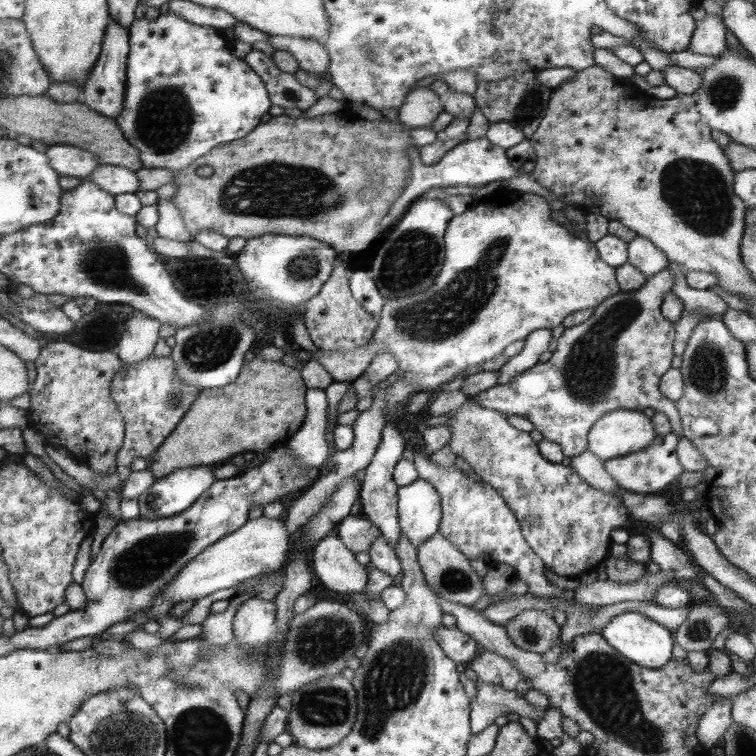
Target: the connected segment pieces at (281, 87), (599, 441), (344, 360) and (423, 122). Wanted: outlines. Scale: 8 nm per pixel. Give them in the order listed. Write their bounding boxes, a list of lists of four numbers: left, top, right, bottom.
[[243,49,317,112],[586,409,656,461],[312,190,620,391],[397,87,443,128]]

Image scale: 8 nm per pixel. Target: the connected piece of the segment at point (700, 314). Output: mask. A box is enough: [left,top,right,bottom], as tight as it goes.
[668,263,726,342]

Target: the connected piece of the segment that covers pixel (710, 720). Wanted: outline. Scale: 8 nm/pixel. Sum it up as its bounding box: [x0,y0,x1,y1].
[695,697,732,749]

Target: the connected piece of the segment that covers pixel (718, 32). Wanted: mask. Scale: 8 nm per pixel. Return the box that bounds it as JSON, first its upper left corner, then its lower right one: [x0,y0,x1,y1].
[686,13,725,57]

